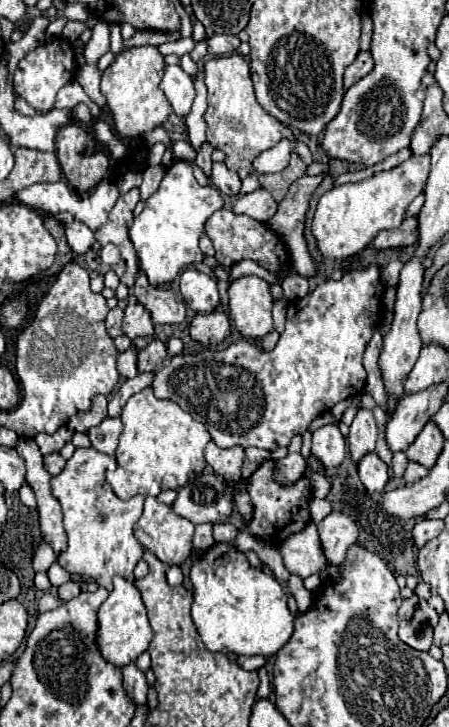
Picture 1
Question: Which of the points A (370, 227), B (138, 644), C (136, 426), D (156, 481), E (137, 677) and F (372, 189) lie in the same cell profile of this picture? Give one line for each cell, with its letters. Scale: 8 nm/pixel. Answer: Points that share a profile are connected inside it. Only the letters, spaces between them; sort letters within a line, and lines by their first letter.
A F
B
C D
E

